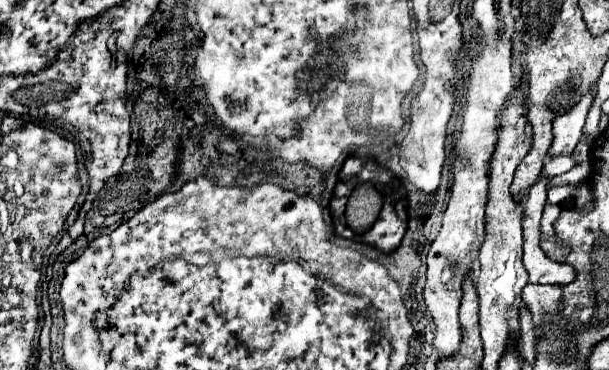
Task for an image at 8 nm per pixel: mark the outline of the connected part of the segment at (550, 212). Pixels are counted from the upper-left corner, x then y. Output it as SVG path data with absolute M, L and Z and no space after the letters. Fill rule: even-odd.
M546 203L544 205L544 217L542 217L542 237L544 239L550 239L552 237L552 223L556 221L560 213L560 207L558 205L552 205L552 203Z

